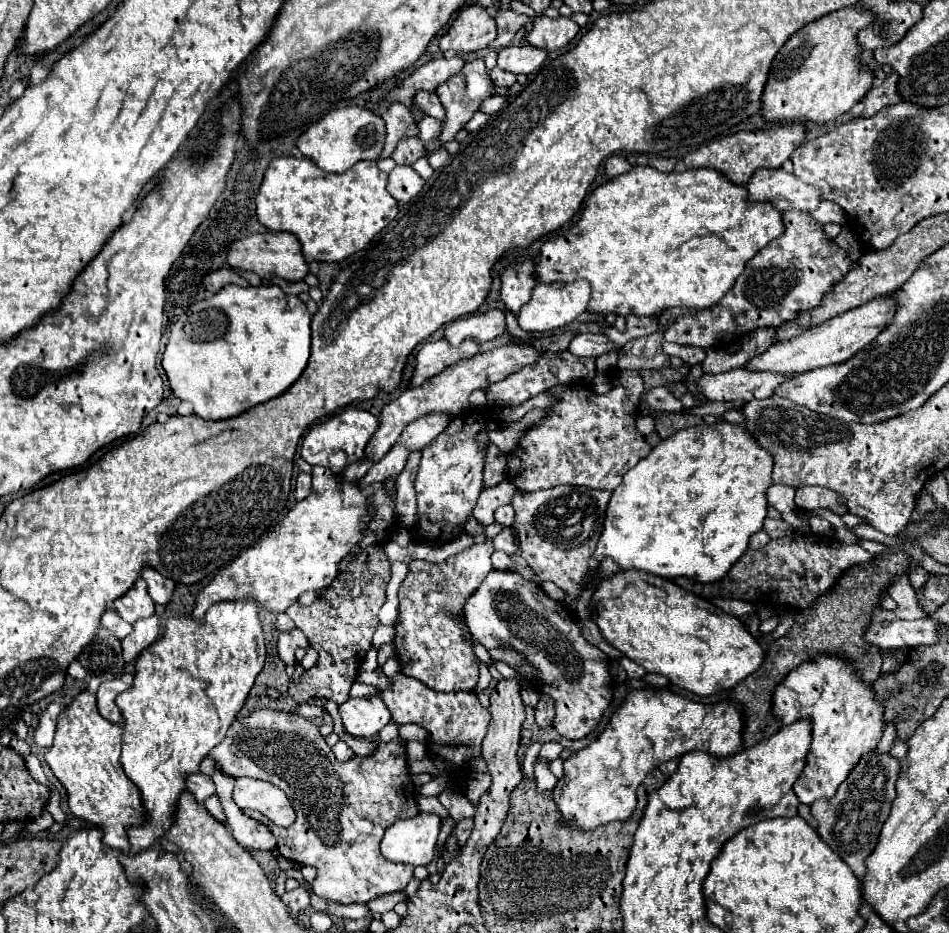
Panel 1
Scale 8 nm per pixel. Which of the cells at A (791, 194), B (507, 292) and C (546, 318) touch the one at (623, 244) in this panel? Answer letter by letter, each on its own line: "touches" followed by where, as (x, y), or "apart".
A: touches (761, 201)
B: touches (535, 275)
C: touches (570, 282)

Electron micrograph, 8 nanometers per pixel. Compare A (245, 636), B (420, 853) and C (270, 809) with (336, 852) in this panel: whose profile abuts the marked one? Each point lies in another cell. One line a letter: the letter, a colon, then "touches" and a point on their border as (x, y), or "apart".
A: touches (223, 737)
B: touches (382, 838)
C: touches (278, 789)

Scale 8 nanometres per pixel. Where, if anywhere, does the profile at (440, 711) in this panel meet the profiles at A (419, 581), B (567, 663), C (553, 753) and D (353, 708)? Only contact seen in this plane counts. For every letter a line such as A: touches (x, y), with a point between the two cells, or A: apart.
A: touches (433, 688)
B: apart
C: apart
D: touches (385, 704)

